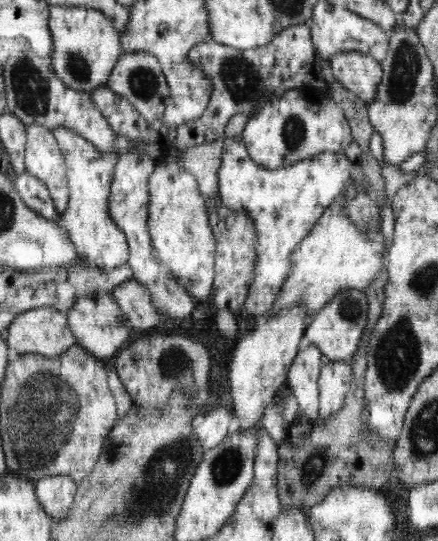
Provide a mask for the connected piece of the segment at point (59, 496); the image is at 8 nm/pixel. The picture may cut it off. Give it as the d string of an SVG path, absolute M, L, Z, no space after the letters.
M68 475L42 477L34 482L36 497L53 521L62 520L73 506L77 483Z

